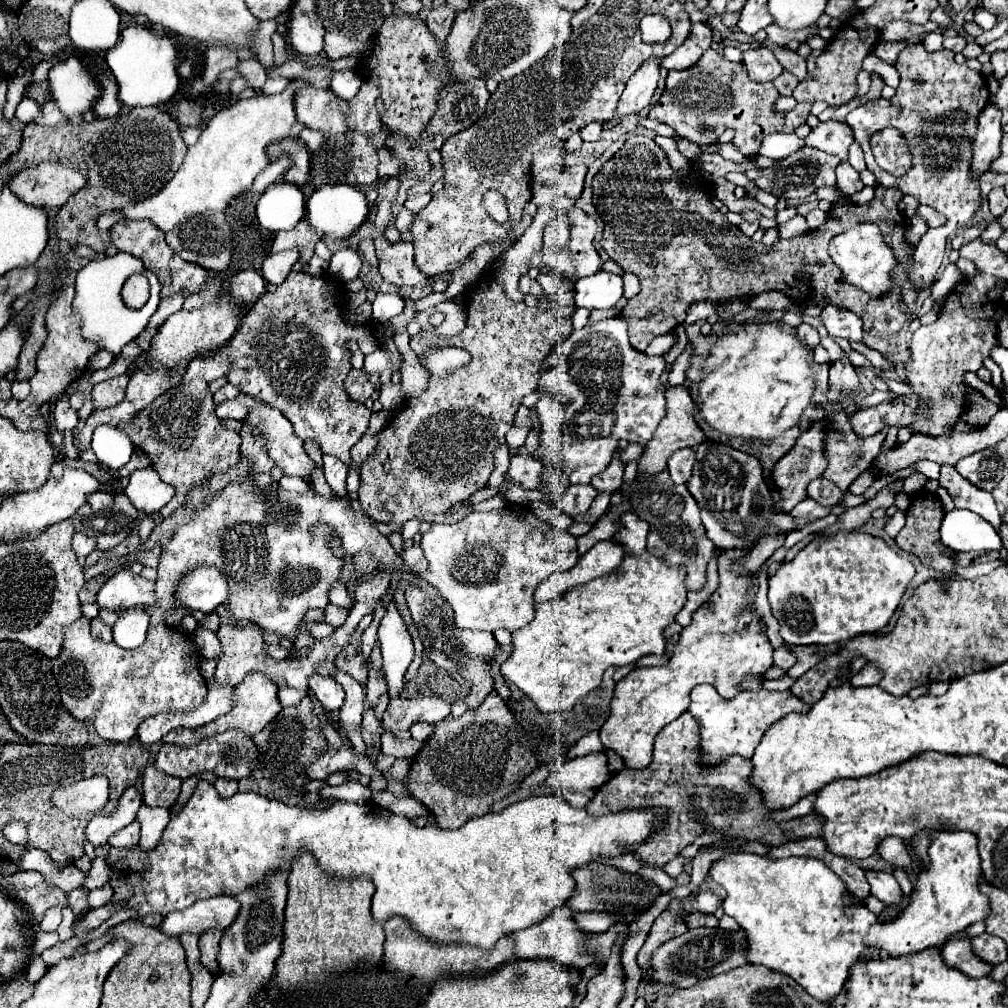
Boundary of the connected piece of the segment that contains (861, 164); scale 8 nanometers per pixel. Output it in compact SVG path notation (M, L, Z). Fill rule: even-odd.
M853 142L849 146L849 162L853 168L857 168L857 172L865 170L865 158L863 158L863 150L861 150L859 142Z

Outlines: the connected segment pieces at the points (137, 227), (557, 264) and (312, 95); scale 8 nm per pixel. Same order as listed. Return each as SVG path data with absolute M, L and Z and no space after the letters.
M119 220L117 224L111 226L109 230L111 234L111 240L113 240L113 246L121 252L127 252L139 260L143 260L145 268L149 272L153 272L159 282L161 282L161 298L165 296L175 296L175 294L181 294L181 296L189 296L189 294L195 294L195 292L201 292L207 284L207 276L209 272L205 272L199 264L191 264L183 258L179 258L165 242L165 234L155 228L155 224L151 224L149 220Z
M573 208L571 212L567 212L567 216L573 222L569 248L561 250L557 254L549 252L549 250L541 250L533 256L529 266L541 268L541 272L545 272L545 270L557 272L563 278L577 282L579 278L595 274L601 266L599 252L593 246L597 224L595 224L593 216L585 214L579 208Z
M301 86L295 96L295 112L299 122L325 136L343 136L349 130L345 122L349 116L347 102L339 100L331 90Z

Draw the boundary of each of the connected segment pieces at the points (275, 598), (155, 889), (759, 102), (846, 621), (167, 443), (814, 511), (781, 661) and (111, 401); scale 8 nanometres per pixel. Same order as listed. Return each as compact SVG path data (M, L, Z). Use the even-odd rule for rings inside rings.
M263 474L263 476L255 476L255 478L245 478L243 482L231 482L227 488L217 492L215 498L203 510L197 510L195 516L175 532L175 536L167 544L167 550L163 548L161 562L157 568L159 576L155 582L157 602L147 610L147 614L151 616L151 626L165 622L165 618L169 614L183 608L177 600L177 594L175 594L179 578L203 564L209 564L209 566L215 566L223 574L223 578L227 580L227 584L229 584L227 606L237 618L251 620L267 632L295 640L295 636L299 634L299 624L303 622L305 612L311 608L323 610L329 604L329 590L331 590L333 582L339 580L339 574L343 568L343 562L337 556L333 556L331 548L327 546L327 540L321 534L311 534L309 528L315 522L325 522L325 524L333 526L333 530L343 540L343 550L347 556L367 550L379 562L381 570L385 570L391 576L397 576L399 584L421 588L433 604L439 604L439 606L447 604L439 596L439 592L435 592L435 588L431 588L431 584L419 580L419 574L407 572L405 560L393 550L389 540L371 526L371 522L365 514L355 512L349 506L349 502L345 502L343 498L337 498L337 496L323 498L323 496L315 494L311 488L303 494L283 492L279 488L279 484L269 474Z
M199 780L187 804L181 806L181 810L171 812L171 820L153 850L145 852L139 846L125 850L109 848L107 864L113 866L123 862L123 872L131 872L129 886L133 896L117 906L107 904L97 910L89 910L73 924L73 928L91 932L109 920L117 908L131 908L135 912L133 918L141 920L147 914L167 916L173 910L185 910L203 898L219 894L237 896L239 892L265 882L269 874L283 866L291 868L299 854L309 852L327 874L347 880L359 876L371 878L375 884L371 914L375 920L383 922L387 918L401 916L409 920L415 932L435 944L469 944L491 950L501 936L539 924L555 908L565 904L575 890L575 880L571 876L575 868L597 862L599 858L617 858L631 852L663 828L665 818L667 808L659 806L633 808L593 818L583 808L571 808L559 794L543 794L525 798L495 814L475 816L457 830L445 830L439 826L417 828L409 822L409 818L397 816L381 806L377 808L373 802L361 806L339 800L331 808L311 810L287 806L255 792L237 792L231 798L221 798L211 782Z
M715 50L703 52L699 64L687 70L671 70L667 74L665 92L661 94L657 106L649 110L649 118L663 122L677 130L681 138L687 138L697 144L713 144L727 130L735 130L733 144L743 156L757 156L761 140L771 132L793 132L797 126L805 124L811 104L801 102L791 112L779 114L773 112L773 104L779 92L771 82L757 84L749 80L743 64L733 64L719 58Z
M859 530L835 532L809 542L793 560L781 564L769 578L769 604L773 616L781 624L781 638L789 646L847 642L859 634L875 634L887 626L913 574L915 568L911 560L893 552L881 538Z
M193 380L189 386L167 390L143 412L139 412L139 416L135 416L127 424L121 424L119 428L139 450L151 456L153 470L161 476L161 480L173 484L177 490L173 500L163 510L159 510L163 518L181 508L193 488L201 486L213 474L233 468L241 458L239 432L231 432L221 426L219 418L215 416L215 402L207 390L207 382L201 380Z
M811 498L803 500L801 504L797 504L795 510L791 512L791 514L797 518L797 522L799 522L799 528L795 528L795 530L805 528L807 524L811 524L811 522L815 522L815 520L819 520L819 518L825 518L829 513L831 513L831 508L819 506L819 504L817 504L815 500L811 500Z
M785 646L777 648L777 652L775 652L775 666L783 668L783 670L789 670L795 662L797 662L797 658L795 658L793 652L789 652Z
M121 374L99 382L93 386L93 410L103 410L119 404L125 396L125 388L129 382L129 374Z

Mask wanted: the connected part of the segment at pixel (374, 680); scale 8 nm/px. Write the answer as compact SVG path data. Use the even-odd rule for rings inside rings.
M369 670L369 682L367 682L365 688L367 688L367 702L371 706L375 706L377 698L387 690L387 684L385 684L385 678L379 672Z

